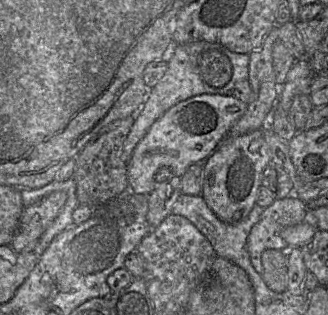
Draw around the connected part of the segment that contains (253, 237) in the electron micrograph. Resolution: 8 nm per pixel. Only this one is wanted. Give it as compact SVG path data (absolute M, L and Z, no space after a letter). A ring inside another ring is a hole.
M298 197L275 199L264 209L260 220L251 228L247 237L247 251L251 264L261 276L264 272L262 254L265 250L279 249L288 252L293 248L281 237L281 230L309 218L308 206Z

